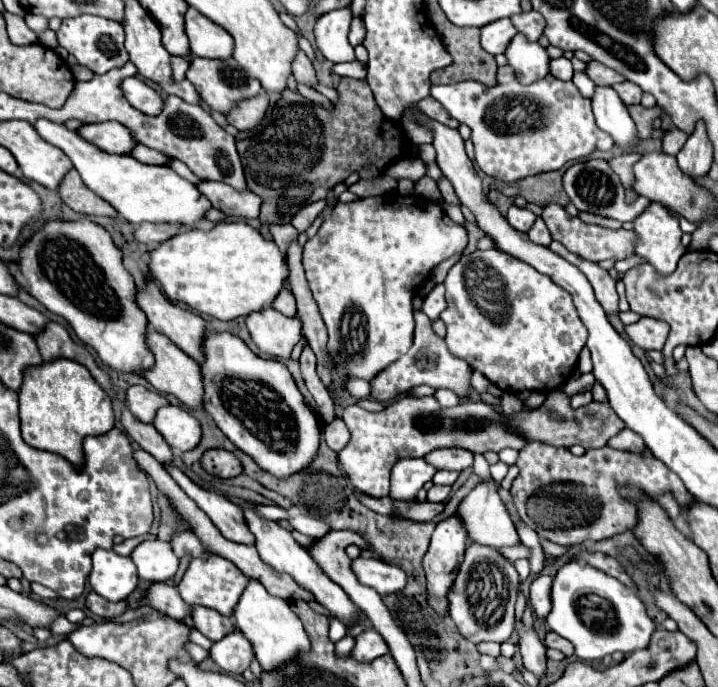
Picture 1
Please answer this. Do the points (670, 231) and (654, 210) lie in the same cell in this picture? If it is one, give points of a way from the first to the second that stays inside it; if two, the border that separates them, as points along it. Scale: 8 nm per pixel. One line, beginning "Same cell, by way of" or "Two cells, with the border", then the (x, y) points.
Same cell, by way of (665, 219)

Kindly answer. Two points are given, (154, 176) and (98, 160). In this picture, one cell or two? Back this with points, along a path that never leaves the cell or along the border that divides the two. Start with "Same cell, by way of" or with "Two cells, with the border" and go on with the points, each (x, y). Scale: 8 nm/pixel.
Same cell, by way of (125, 177)

